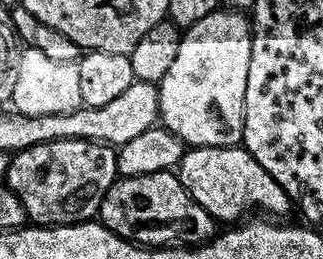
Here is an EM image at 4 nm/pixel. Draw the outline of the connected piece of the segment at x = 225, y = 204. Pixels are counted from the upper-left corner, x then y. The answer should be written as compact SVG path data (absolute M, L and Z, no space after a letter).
M242 146L188 147L179 159L177 175L187 188L187 193L219 222L238 221L242 212L251 212L254 208L268 208L269 211L275 212L278 208L288 207L289 204L282 186L269 175L265 166L261 166L261 162L257 162L257 158L253 158Z

